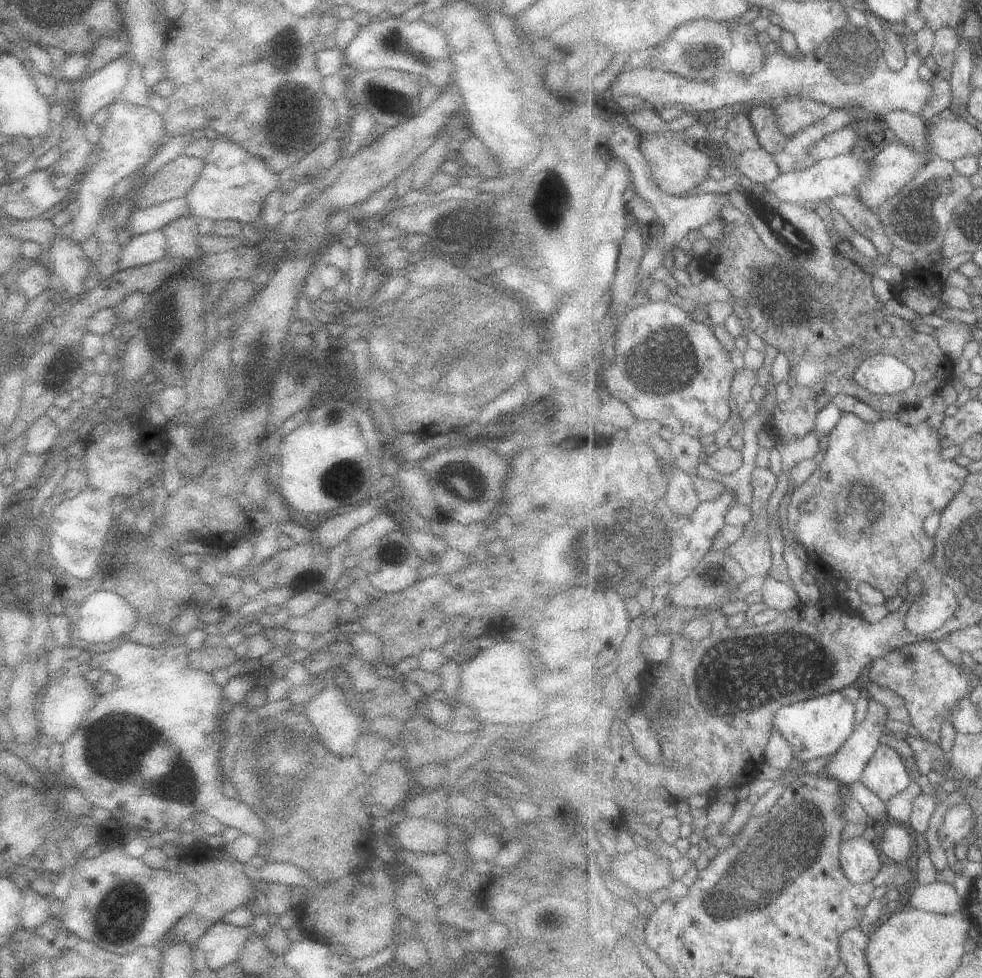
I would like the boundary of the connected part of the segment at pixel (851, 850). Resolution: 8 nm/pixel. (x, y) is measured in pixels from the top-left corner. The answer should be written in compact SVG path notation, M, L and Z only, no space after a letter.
M860 836L843 840L841 858L848 878L855 883L872 883L884 868L881 852L874 843Z

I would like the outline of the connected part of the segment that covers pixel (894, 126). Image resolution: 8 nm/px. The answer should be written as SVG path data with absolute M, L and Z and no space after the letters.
M892 111L883 120L887 121L898 142L916 149L924 148L928 125L920 115L910 111Z

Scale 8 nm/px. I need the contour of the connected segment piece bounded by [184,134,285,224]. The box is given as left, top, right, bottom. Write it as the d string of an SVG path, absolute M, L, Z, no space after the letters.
M218 134L214 148L206 158L204 172L188 191L184 198L192 215L210 218L214 222L224 219L236 219L242 224L253 223L264 208L264 204L276 197L276 185L285 176L277 173L264 162L265 158L256 158L248 154L240 144Z

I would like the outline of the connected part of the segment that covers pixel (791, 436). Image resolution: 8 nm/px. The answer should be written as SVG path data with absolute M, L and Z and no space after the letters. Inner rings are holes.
M726 223L726 226L724 228L724 235L719 240L714 240L711 242L712 248L710 249L710 252L706 254L704 257L699 259L700 264L713 265L714 268L714 276L717 279L720 279L721 281L724 281L725 283L729 284L729 287L734 291L733 294L736 298L735 299L743 299L744 302L747 305L747 308L749 312L751 313L752 318L752 324L751 328L758 334L764 341L772 344L772 346L778 348L780 352L786 353L790 360L793 362L793 373L792 373L792 381L790 382L790 386L792 388L792 396L787 401L782 401L777 406L777 409L774 412L774 422L773 425L775 426L775 434L778 436L778 438L784 438L791 441L796 441L797 439L804 438L805 436L808 436L808 434L814 432L816 425L817 425L817 418L819 415L819 412L826 408L830 403L833 402L833 400L839 395L839 394L847 394L855 396L856 398L859 398L860 400L863 400L866 402L866 404L869 404L870 406L873 406L877 411L880 411L881 413L884 413L885 416L896 416L897 412L900 412L903 408L908 407L915 407L928 396L935 396L940 392L940 390L948 383L950 380L952 380L952 377L955 375L956 371L956 361L949 355L942 350L941 344L939 343L939 340L937 339L936 335L929 335L926 333L922 333L921 340L922 340L922 352L920 354L913 354L913 355L907 355L906 349L904 348L905 338L910 336L912 334L913 336L919 336L920 333L916 334L916 331L914 331L914 326L912 326L912 321L908 321L899 317L894 317L892 315L885 315L883 312L879 312L878 314L873 315L874 310L882 310L883 303L878 302L876 298L876 292L874 292L874 284L872 284L872 279L874 276L869 275L868 272L866 272L865 268L860 266L858 263L853 263L849 258L846 258L842 253L839 252L839 255L837 256L837 265L839 266L839 269L841 270L841 279L839 280L838 284L835 285L829 285L828 287L822 287L819 283L816 283L811 277L807 278L799 273L797 271L786 268L785 264L781 261L781 256L778 253L775 253L773 250L769 250L769 248L766 246L766 243L761 238L761 234L758 234L756 232L756 228L751 224L745 224L740 225L738 223ZM822 306L824 308L832 308L832 310L836 310L838 312L838 320L840 322L837 322L837 326L832 326L832 324L828 324L828 322L824 322L820 316L822 316ZM884 322L889 322L892 324L894 330L894 333L889 336L885 337L883 335L880 335L880 332L877 331L878 328L880 328L880 325ZM876 350L882 350L885 351L888 355L895 355L900 360L903 360L908 366L914 367L917 379L915 380L915 383L908 389L899 393L889 394L889 395L877 395L876 393L873 393L871 390L868 390L867 388L864 388L861 384L858 384L858 381L855 379L855 372L857 371L857 368L860 368L861 364L864 364L866 362L866 359L870 358L873 351Z

